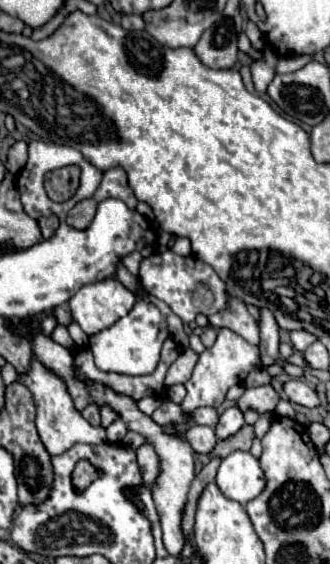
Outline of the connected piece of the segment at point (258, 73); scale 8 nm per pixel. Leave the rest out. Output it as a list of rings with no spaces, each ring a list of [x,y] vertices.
[[[265,49],[265,59],[263,59],[263,61],[253,61],[251,73],[253,73],[255,91],[257,91],[259,95],[265,93],[267,85],[269,85],[271,79],[275,77],[275,63],[277,63],[277,55],[275,55],[271,49]]]

